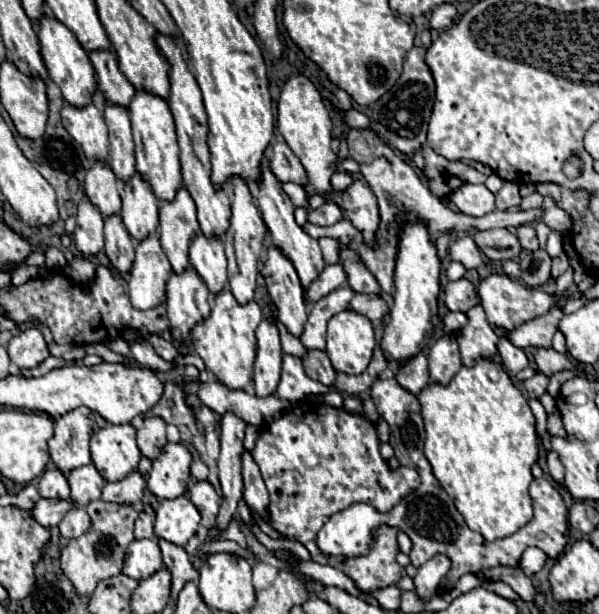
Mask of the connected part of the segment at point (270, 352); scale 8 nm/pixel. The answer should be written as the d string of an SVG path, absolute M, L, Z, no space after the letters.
M265 315L257 329L257 359L253 365L257 397L269 397L275 393L281 375L281 355L279 331L273 327L269 315Z

